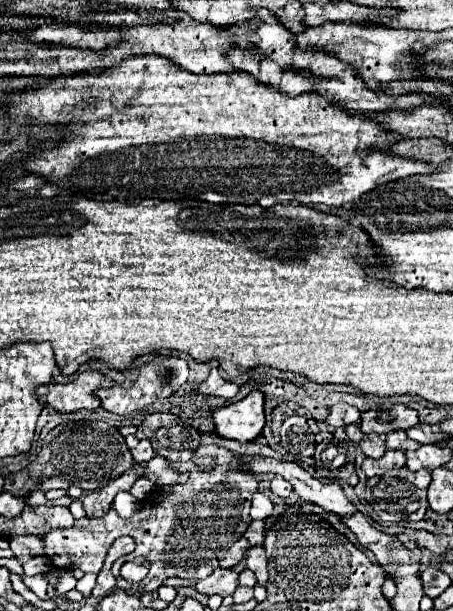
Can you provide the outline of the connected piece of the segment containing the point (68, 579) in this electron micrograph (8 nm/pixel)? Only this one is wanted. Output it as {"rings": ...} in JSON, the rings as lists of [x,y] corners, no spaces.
{"rings":[[[61,569],[61,571],[59,571],[59,583],[55,585],[57,595],[65,595],[67,591],[75,589],[75,583],[77,583],[77,579],[75,579],[73,571],[71,571],[71,569]]]}

